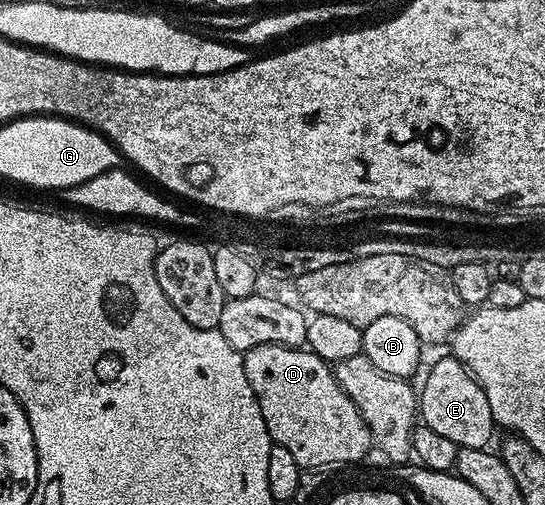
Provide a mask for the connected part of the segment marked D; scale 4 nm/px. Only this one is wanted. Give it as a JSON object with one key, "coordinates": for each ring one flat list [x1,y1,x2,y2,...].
{"coordinates":[[261,345,260,347,252,347,245,350,242,353,242,362,244,363,244,375,248,375,248,383,252,383,252,391,256,395,256,403,260,403,260,415,264,415,264,423,270,432,271,442,280,447,285,447,288,451,292,451,292,456,296,458,296,463,301,469,304,471,329,470,331,468,330,465,350,465,353,461,360,460,369,449,372,449,370,432,356,407,356,403,352,403,352,399,348,399,348,395,344,395,344,387,340,387,340,383,334,378,333,368,328,362,320,359,315,353,310,352,309,348,299,347,293,349,287,345]]}

